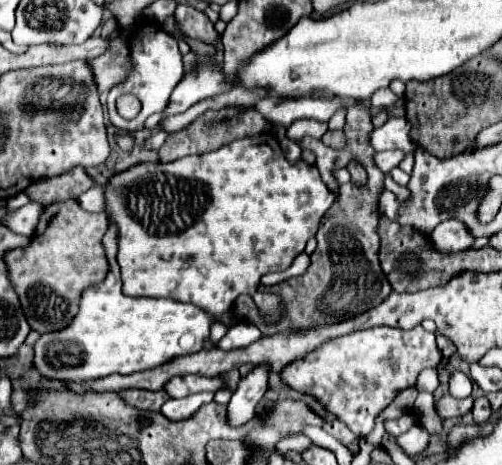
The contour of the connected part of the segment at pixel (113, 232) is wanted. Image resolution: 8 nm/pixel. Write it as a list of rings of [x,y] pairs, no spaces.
[[[108,224],[102,238],[106,256],[110,256],[110,274],[102,284],[90,286],[82,292],[80,312],[74,322],[62,332],[44,334],[36,344],[34,368],[48,376],[70,382],[98,380],[110,374],[132,374],[156,368],[178,356],[194,354],[204,348],[210,336],[210,326],[222,322],[226,328],[238,324],[232,310],[222,316],[212,316],[210,312],[190,304],[170,298],[130,298],[122,294],[120,267],[116,262],[118,254],[118,226]]]

